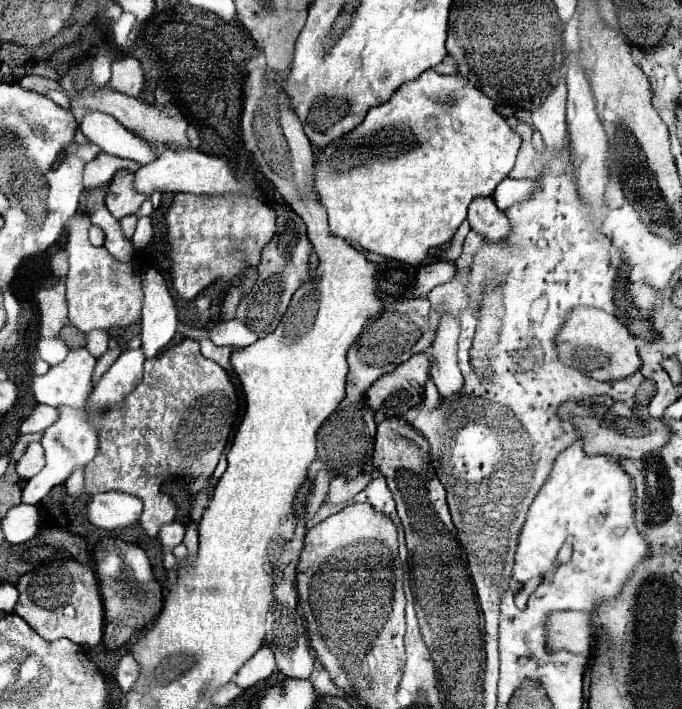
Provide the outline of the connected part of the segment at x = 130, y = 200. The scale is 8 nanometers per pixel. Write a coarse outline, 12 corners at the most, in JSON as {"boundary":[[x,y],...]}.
{"boundary":[[118,171],[106,193],[106,207],[122,219],[142,205],[132,173]]}

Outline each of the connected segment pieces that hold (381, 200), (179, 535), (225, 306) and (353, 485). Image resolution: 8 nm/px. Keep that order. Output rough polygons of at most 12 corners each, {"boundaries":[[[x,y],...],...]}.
{"boundaries":[[[426,69],[318,153],[330,233],[416,267],[520,135]],[[178,521],[160,527],[158,541],[166,569],[178,569],[172,549],[184,539]],[[230,287],[222,301],[222,319],[234,319],[242,299],[238,287]],[[372,471],[356,477],[338,475],[326,501],[348,503],[372,483]]]}

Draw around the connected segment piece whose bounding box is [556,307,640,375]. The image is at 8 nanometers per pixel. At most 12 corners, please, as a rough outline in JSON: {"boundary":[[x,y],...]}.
{"boundary":[[574,307],[556,349],[640,369],[638,339],[610,313]]}

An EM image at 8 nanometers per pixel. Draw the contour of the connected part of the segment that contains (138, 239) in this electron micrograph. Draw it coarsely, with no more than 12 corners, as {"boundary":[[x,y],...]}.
{"boundary":[[138,217],[132,237],[134,249],[152,241],[152,219]]}

